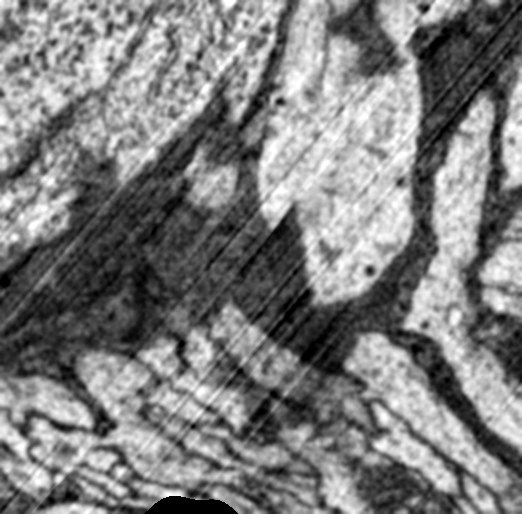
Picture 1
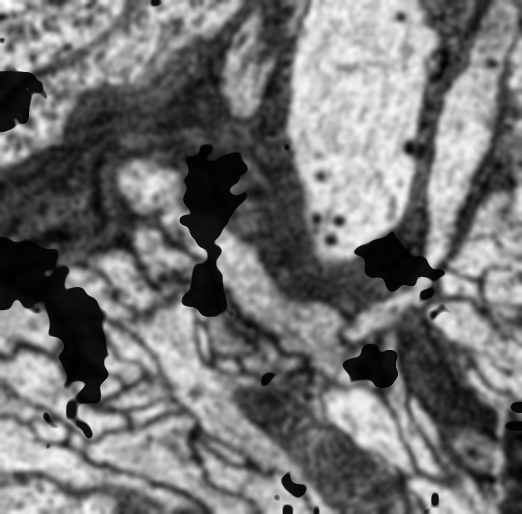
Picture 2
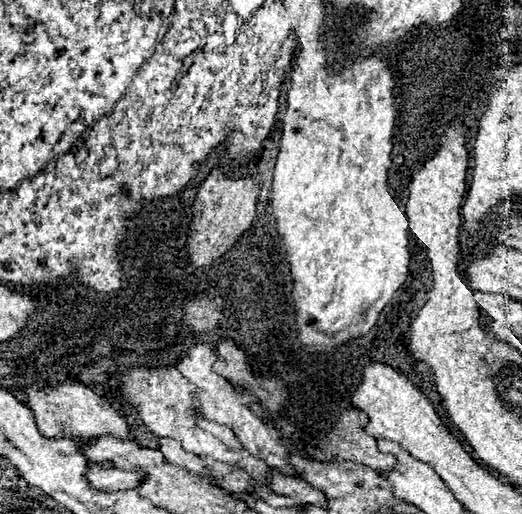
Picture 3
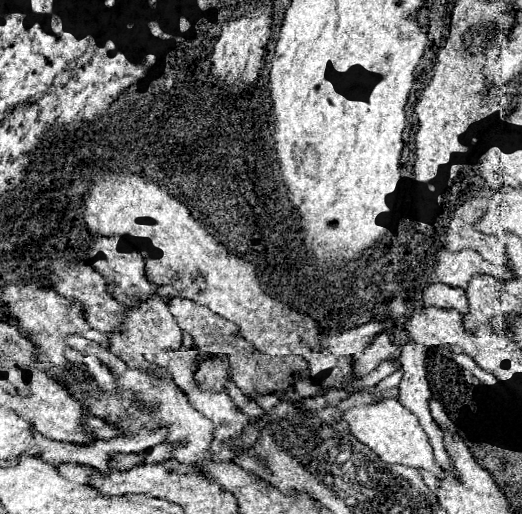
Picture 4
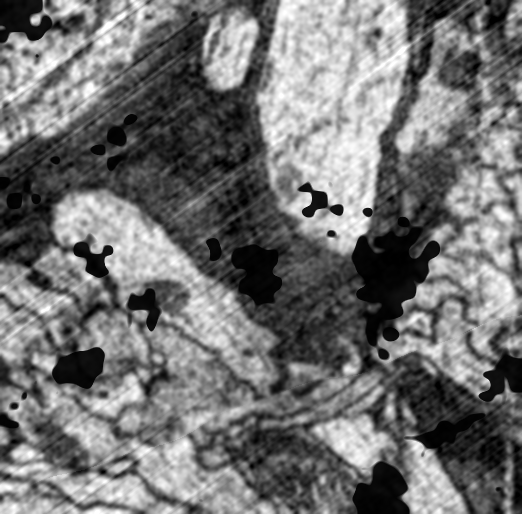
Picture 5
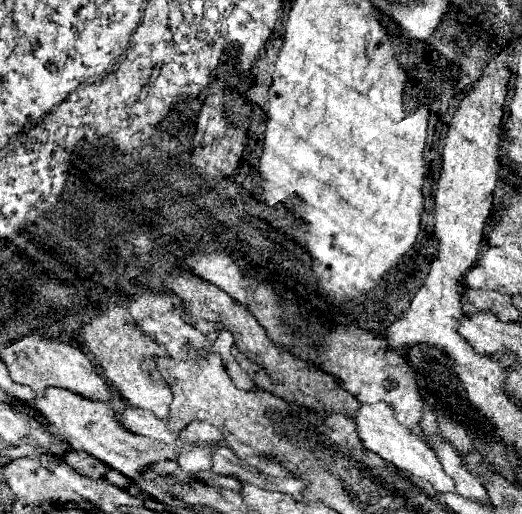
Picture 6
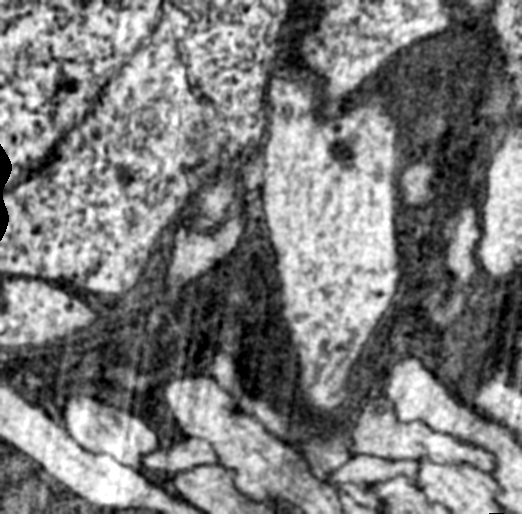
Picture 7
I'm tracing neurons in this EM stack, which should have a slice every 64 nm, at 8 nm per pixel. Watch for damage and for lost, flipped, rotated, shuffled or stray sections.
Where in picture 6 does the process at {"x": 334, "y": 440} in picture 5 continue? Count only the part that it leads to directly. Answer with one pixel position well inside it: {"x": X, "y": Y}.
{"x": 382, "y": 434}

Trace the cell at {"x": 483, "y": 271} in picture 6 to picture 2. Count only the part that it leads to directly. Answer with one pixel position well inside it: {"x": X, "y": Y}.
{"x": 474, "y": 256}

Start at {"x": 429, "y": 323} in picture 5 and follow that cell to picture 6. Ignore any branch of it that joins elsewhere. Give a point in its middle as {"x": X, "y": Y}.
{"x": 503, "y": 307}

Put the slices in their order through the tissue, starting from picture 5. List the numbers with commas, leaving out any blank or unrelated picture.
5, 4, 2, 6, 1, 3, 7

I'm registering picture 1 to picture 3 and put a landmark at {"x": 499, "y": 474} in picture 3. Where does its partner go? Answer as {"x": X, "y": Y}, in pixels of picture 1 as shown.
{"x": 501, "y": 446}

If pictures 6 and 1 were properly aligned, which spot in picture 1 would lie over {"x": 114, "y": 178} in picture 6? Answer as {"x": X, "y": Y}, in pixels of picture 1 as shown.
{"x": 115, "y": 185}

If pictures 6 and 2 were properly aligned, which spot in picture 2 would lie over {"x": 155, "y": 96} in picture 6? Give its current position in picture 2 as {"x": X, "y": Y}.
{"x": 176, "y": 55}

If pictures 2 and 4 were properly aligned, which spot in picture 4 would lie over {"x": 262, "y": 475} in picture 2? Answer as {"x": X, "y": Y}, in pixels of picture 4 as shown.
{"x": 296, "y": 502}

